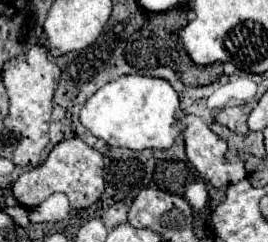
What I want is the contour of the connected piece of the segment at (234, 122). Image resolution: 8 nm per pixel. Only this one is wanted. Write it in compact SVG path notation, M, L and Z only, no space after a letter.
M240 105L240 107L224 107L218 115L216 121L220 125L226 125L234 133L248 133L246 119L252 111L252 105Z

